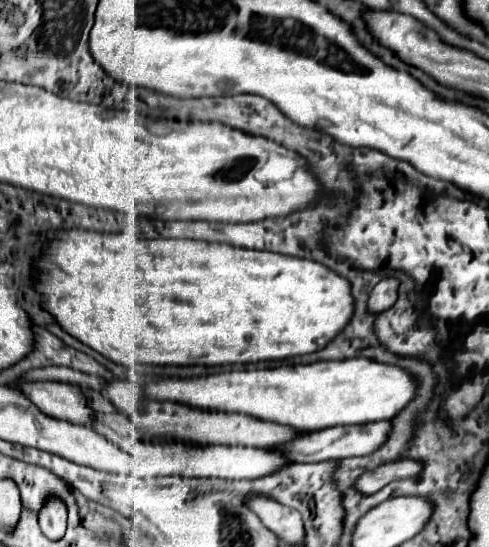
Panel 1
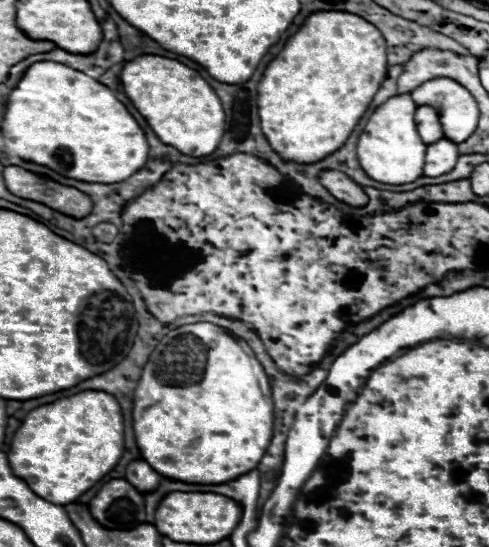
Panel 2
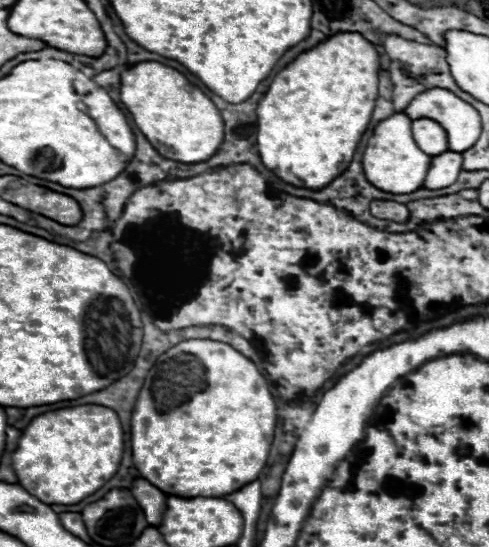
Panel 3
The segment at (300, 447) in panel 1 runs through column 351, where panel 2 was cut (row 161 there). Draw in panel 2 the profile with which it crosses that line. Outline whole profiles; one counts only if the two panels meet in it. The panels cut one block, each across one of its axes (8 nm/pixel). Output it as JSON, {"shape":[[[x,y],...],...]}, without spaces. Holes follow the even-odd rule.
{"shape":[[[446,138],[428,144],[428,158],[424,164],[424,176],[428,178],[436,178],[442,174],[448,174],[458,160],[458,144],[448,142]]]}

